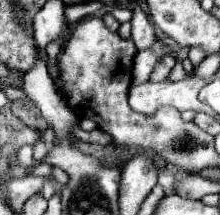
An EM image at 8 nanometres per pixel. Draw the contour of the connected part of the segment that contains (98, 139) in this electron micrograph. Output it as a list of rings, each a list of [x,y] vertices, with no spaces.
[[[78,125],[74,127],[74,135],[80,139],[80,141],[86,141],[86,143],[98,143],[98,145],[110,145],[112,143],[112,137],[102,131],[102,129],[94,129],[92,133],[86,133],[82,131]]]

